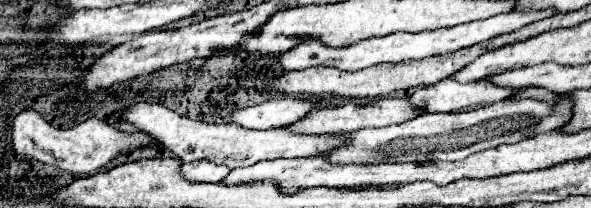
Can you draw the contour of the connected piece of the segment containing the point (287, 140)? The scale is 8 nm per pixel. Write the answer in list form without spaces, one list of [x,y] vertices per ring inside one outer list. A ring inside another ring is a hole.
[[[137,103],[125,109],[123,119],[139,127],[143,133],[151,135],[153,139],[161,141],[167,149],[171,149],[181,161],[199,161],[209,159],[217,165],[227,165],[231,169],[235,167],[247,167],[265,159],[277,159],[277,157],[319,157],[333,149],[345,147],[347,137],[345,135],[305,135],[295,133],[289,129],[271,129],[271,131],[257,131],[257,129],[245,129],[235,123],[221,123],[221,125],[209,125],[203,121],[191,121],[187,117],[181,117],[173,113],[171,109],[155,103]]]

